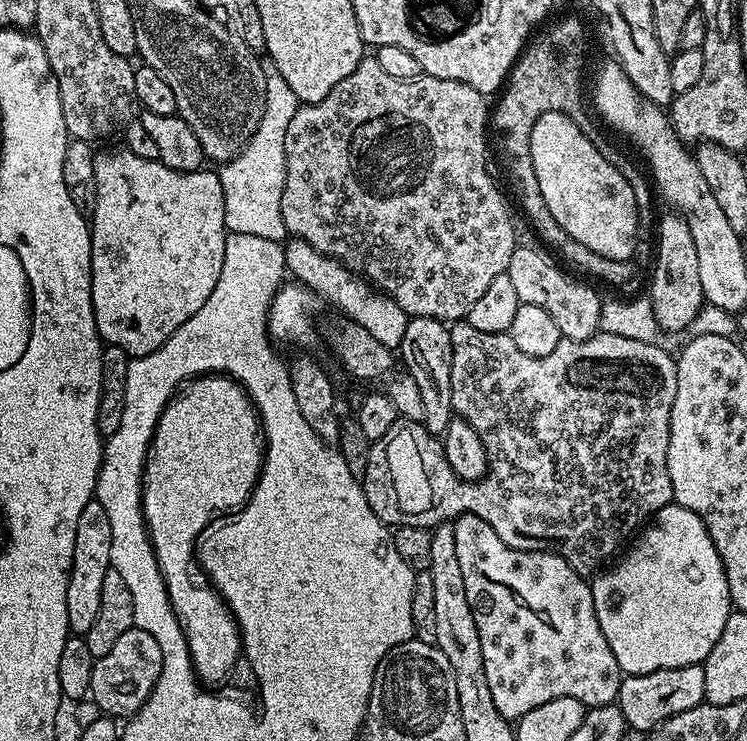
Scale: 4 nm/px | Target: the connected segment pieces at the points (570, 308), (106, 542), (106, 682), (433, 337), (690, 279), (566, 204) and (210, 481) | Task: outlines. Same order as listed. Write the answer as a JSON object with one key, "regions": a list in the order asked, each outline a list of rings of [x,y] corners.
{"regions":[[[[516,246],[514,254],[510,254],[510,266],[507,273],[520,303],[542,306],[542,310],[546,310],[546,314],[550,314],[550,318],[554,318],[554,323],[558,326],[563,339],[585,340],[601,331],[602,296],[599,296],[590,285],[579,284],[574,277],[567,276],[552,261],[551,254],[545,252],[543,247],[529,250],[527,247]]],[[[93,498],[86,502],[81,516],[78,517],[78,530],[74,530],[74,558],[70,582],[66,586],[66,618],[69,633],[73,636],[87,637],[90,626],[94,626],[94,618],[98,618],[102,582],[106,579],[106,570],[112,566],[111,545],[110,518]]],[[[134,626],[130,630],[126,630],[126,634],[122,634],[122,638],[118,638],[118,642],[114,642],[114,646],[109,652],[96,657],[94,674],[90,678],[92,687],[90,700],[100,707],[99,711],[103,715],[113,718],[121,718],[120,716],[131,718],[144,705],[146,698],[150,698],[161,674],[162,650],[158,650],[158,642],[150,634],[146,634],[146,630]]],[[[413,316],[402,334],[398,356],[404,359],[403,371],[418,382],[422,394],[423,426],[432,436],[443,437],[446,426],[454,419],[452,391],[450,390],[450,370],[452,369],[452,343],[450,328],[443,320]]],[[[668,214],[660,220],[660,237],[656,240],[656,269],[652,272],[652,309],[661,329],[667,332],[680,332],[683,328],[691,329],[695,325],[701,308],[706,301],[702,290],[702,278],[698,274],[698,249],[694,246],[694,237],[690,234],[690,226],[679,214]]],[[[561,112],[542,114],[542,118],[534,122],[534,130],[530,130],[528,139],[528,149],[534,174],[538,178],[538,190],[542,190],[542,198],[546,198],[548,212],[552,215],[557,229],[561,233],[564,231],[574,243],[581,244],[586,251],[593,252],[604,260],[631,261],[628,259],[636,248],[636,231],[640,228],[641,209],[634,198],[634,190],[627,175],[621,169],[620,172],[616,169],[619,167],[601,151],[590,136],[582,134],[580,125],[575,120]]],[[[205,374],[193,379],[183,391],[168,401],[163,416],[156,423],[156,433],[152,436],[152,444],[148,448],[148,458],[144,461],[142,507],[148,539],[152,541],[152,552],[156,556],[158,570],[164,579],[168,601],[176,604],[176,616],[180,616],[180,624],[184,624],[184,632],[188,632],[188,644],[192,644],[192,656],[196,656],[196,668],[200,668],[200,676],[204,676],[204,680],[220,680],[220,676],[224,676],[224,672],[228,672],[228,668],[232,668],[232,660],[236,660],[236,628],[232,628],[232,620],[228,620],[228,612],[224,612],[224,597],[217,592],[216,587],[212,585],[212,581],[208,578],[208,573],[200,566],[199,559],[197,559],[198,541],[200,535],[208,531],[211,525],[217,523],[221,518],[235,513],[247,504],[249,496],[256,488],[256,481],[260,479],[264,466],[265,447],[260,418],[252,401],[248,399],[248,393],[235,380],[223,374]]]]}

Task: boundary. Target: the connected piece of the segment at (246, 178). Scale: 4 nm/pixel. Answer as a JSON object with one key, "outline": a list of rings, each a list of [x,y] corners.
{"outline":[[[267,58],[261,59],[262,74],[266,74],[266,106],[262,114],[262,122],[258,122],[258,130],[254,130],[254,134],[248,140],[248,144],[243,148],[233,160],[227,161],[223,165],[224,169],[219,169],[218,175],[222,182],[222,194],[224,195],[224,226],[228,232],[237,232],[238,234],[254,234],[257,238],[270,238],[271,240],[283,241],[288,236],[286,226],[282,222],[282,194],[284,193],[284,175],[286,174],[286,158],[284,157],[284,143],[286,142],[286,126],[290,126],[290,118],[294,118],[296,111],[300,109],[301,103],[294,94],[294,90],[290,90],[290,86],[286,82],[286,78],[282,78],[282,74],[278,74],[278,70],[274,66],[274,62]]]}

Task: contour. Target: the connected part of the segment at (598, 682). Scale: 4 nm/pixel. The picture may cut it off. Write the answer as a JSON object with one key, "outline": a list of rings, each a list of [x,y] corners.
{"outline":[[[462,514],[451,523],[454,526],[454,546],[458,550],[458,562],[462,565],[462,579],[466,581],[466,598],[470,601],[474,626],[478,626],[478,638],[482,641],[482,666],[486,666],[486,682],[490,686],[491,696],[494,697],[494,706],[498,706],[498,714],[502,714],[502,718],[510,722],[515,722],[530,714],[530,710],[543,706],[554,698],[578,698],[578,702],[582,702],[588,708],[613,703],[620,695],[622,673],[618,666],[618,658],[614,658],[614,650],[610,650],[610,642],[606,642],[606,634],[602,634],[602,626],[598,626],[591,583],[581,573],[575,572],[558,554],[518,550],[508,540],[498,538],[492,527],[474,514]]]}

